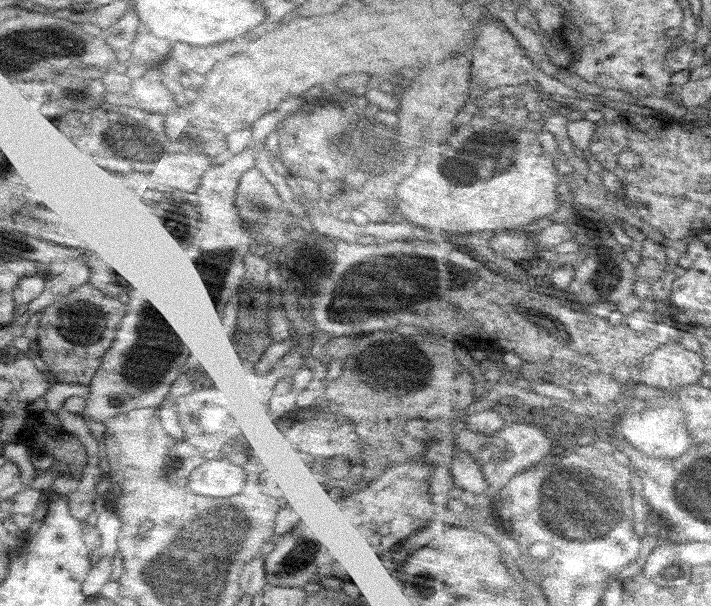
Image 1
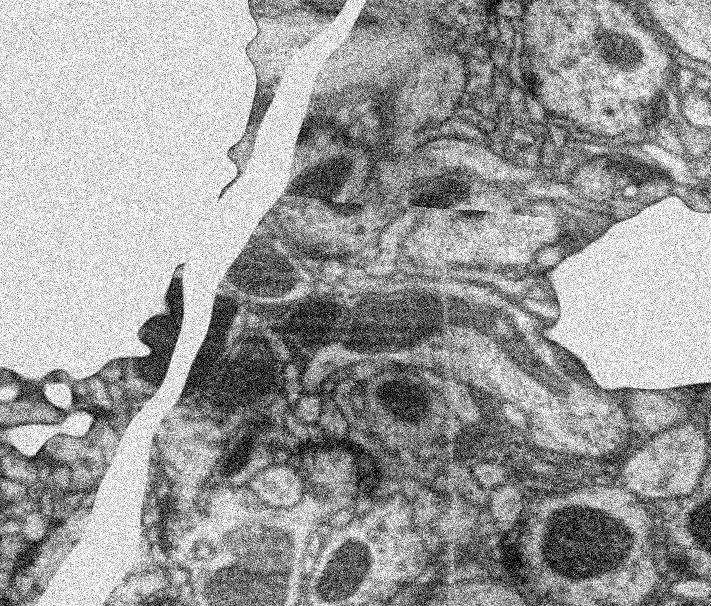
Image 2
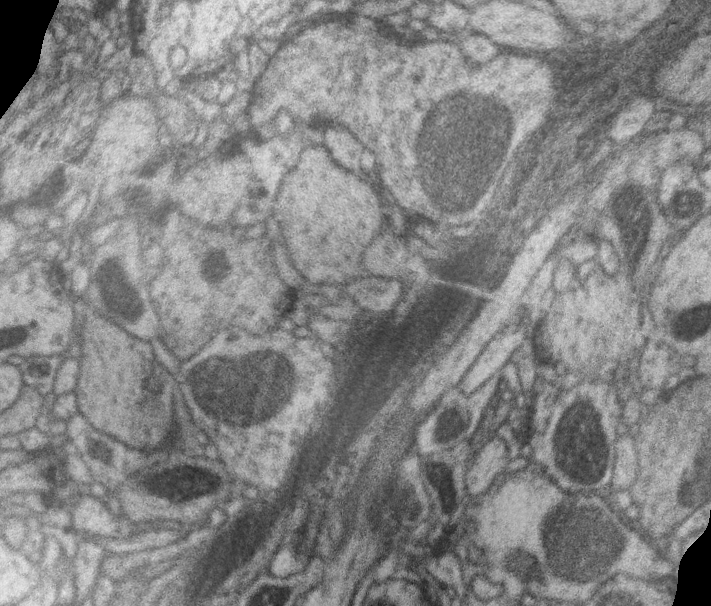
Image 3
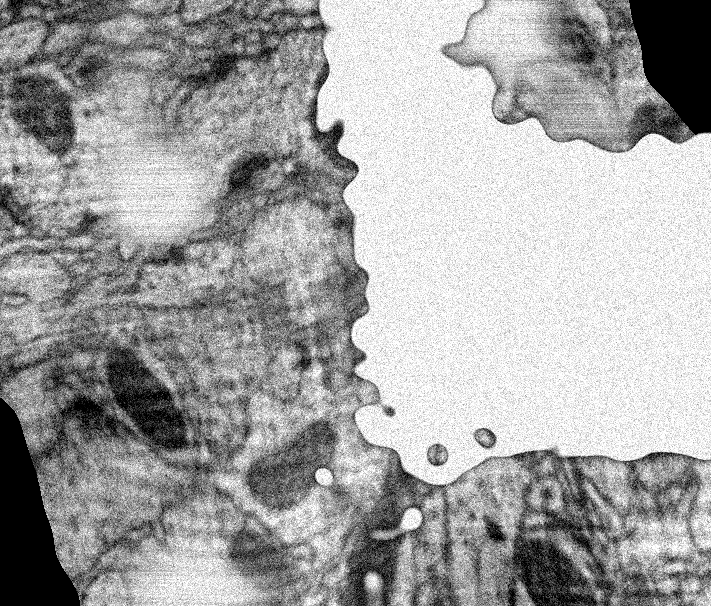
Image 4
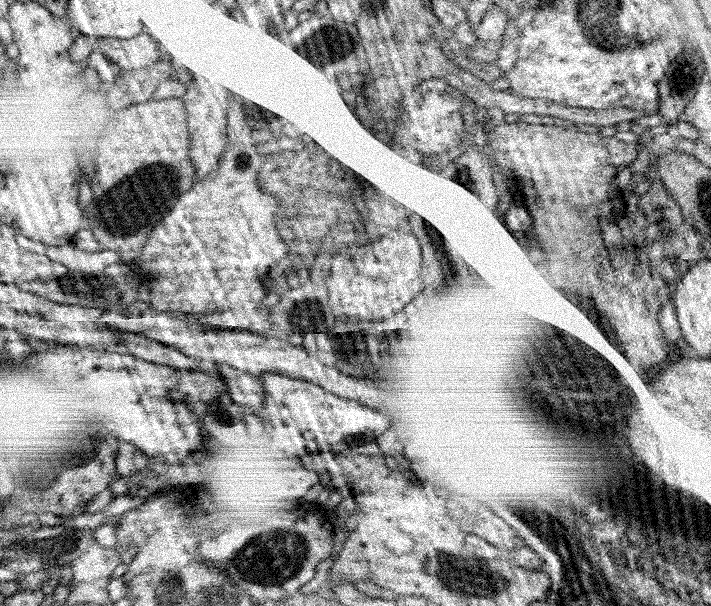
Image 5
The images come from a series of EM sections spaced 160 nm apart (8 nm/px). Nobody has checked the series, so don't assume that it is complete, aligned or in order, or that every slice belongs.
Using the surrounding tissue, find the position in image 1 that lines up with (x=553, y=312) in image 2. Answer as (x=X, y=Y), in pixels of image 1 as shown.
(x=549, y=269)

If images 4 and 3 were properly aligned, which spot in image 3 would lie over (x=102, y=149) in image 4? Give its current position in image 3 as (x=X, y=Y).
(x=236, y=15)

